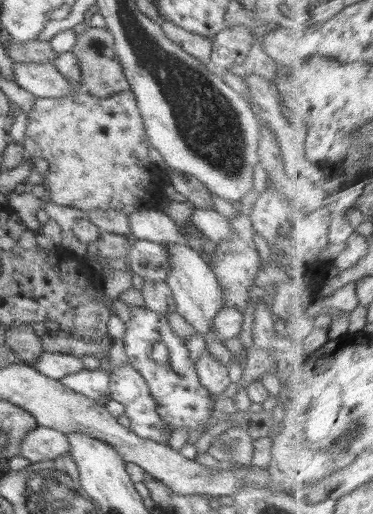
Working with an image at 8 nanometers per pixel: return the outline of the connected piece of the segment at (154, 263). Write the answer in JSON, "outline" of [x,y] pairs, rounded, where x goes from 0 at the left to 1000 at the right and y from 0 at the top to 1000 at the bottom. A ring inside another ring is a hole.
{"outline":[[[354,465],[343,488],[349,525],[386,547],[426,549],[448,541],[448,488],[434,473]]]}

